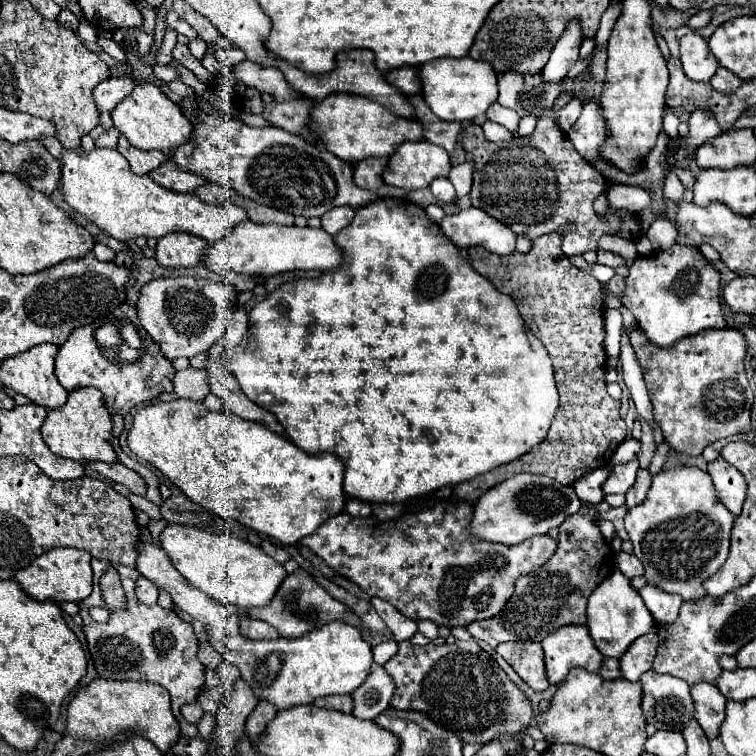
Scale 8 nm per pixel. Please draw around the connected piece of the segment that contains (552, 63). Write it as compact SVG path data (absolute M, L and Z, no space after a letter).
M571 21L563 37L559 39L559 43L553 47L551 59L541 73L541 79L545 85L557 85L567 77L567 73L573 69L575 61L579 59L581 41L583 41L583 35L579 33L579 25Z

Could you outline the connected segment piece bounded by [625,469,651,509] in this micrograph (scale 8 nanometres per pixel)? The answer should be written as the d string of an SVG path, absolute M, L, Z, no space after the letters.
M639 469L639 475L637 475L635 485L627 491L627 503L625 503L625 505L627 505L629 509L641 505L641 503L645 501L645 497L647 497L649 485L651 485L651 477L649 477L649 473L643 471L643 469Z

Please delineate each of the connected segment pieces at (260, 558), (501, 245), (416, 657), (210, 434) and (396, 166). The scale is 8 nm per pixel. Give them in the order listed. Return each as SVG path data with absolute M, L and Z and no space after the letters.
M167 525L161 535L161 549L169 555L173 567L197 589L209 597L235 605L243 611L263 607L275 595L275 589L285 579L285 569L261 547L241 541L237 535L211 535L191 525Z
M477 207L463 209L455 215L447 215L441 221L441 229L447 239L457 247L485 247L497 255L509 255L515 251L515 233L507 225L495 221L491 215Z
M401 641L399 651L387 661L385 671L397 685L391 699L393 709L425 713L437 725L453 731L463 743L483 745L505 731L519 733L527 729L533 717L531 701L509 681L477 641L463 645L429 643L427 647Z
M175 399L143 407L127 433L127 445L141 461L157 467L193 503L223 519L239 521L241 525L269 535L283 545L293 545L315 533L327 517L335 517L345 505L343 463L335 455L309 455L265 425L235 417L227 411L213 413L201 401Z
M407 141L399 145L399 149L389 157L389 165L383 173L383 181L393 187L401 187L405 191L425 189L437 177L447 177L451 171L449 153L423 141Z

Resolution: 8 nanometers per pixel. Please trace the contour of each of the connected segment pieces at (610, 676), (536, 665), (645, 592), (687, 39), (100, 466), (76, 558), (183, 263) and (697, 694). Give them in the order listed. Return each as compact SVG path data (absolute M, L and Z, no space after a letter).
M603 659L603 665L599 669L599 675L607 681L615 681L621 679L621 671L619 671L619 661L611 661L611 659Z
M531 641L503 643L495 651L515 669L515 673L533 691L545 691L549 687L549 681L547 681L545 669L543 669L541 643L531 643Z
M645 585L643 589L639 589L639 595L643 597L647 609L651 611L653 619L659 625L667 625L667 623L677 619L679 607L683 603L683 599L679 595L665 593L665 591L661 591L661 589L653 587L653 585Z
M691 31L685 37L681 37L681 65L687 77L693 77L695 81L709 81L713 73L719 69L719 63L711 57L711 51L707 47L707 41Z
M87 461L85 463L85 469L113 481L113 483L121 483L125 485L131 493L137 493L137 495L145 495L147 491L147 485L145 481L131 469L127 469L123 463L115 461L115 463L99 463L99 461Z
M51 549L51 551L43 553L41 557L37 557L35 561L31 561L31 565L27 569L21 569L15 575L15 579L23 587L23 591L37 601L53 599L57 603L63 603L63 601L79 603L91 595L93 571L91 571L89 563L91 563L89 553L83 553L77 549Z
M169 233L157 241L157 263L163 267L191 269L203 263L207 241L189 233Z
M695 685L691 689L691 697L695 701L695 719L709 739L719 735L719 727L725 719L725 697L713 685Z

